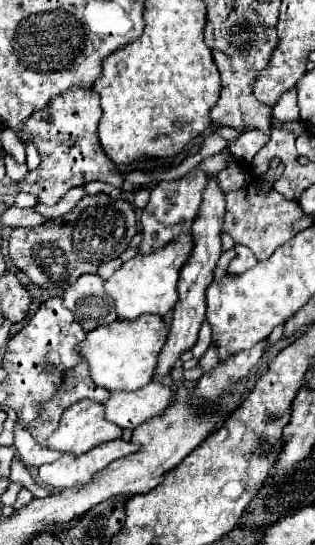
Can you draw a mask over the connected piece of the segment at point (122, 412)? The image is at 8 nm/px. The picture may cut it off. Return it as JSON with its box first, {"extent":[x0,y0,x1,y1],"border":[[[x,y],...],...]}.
{"extent":[105,382,173,428],"border":[[[151,382],[135,392],[111,392],[105,404],[105,418],[121,428],[137,428],[147,418],[159,416],[173,402],[171,388],[161,382]]]}

